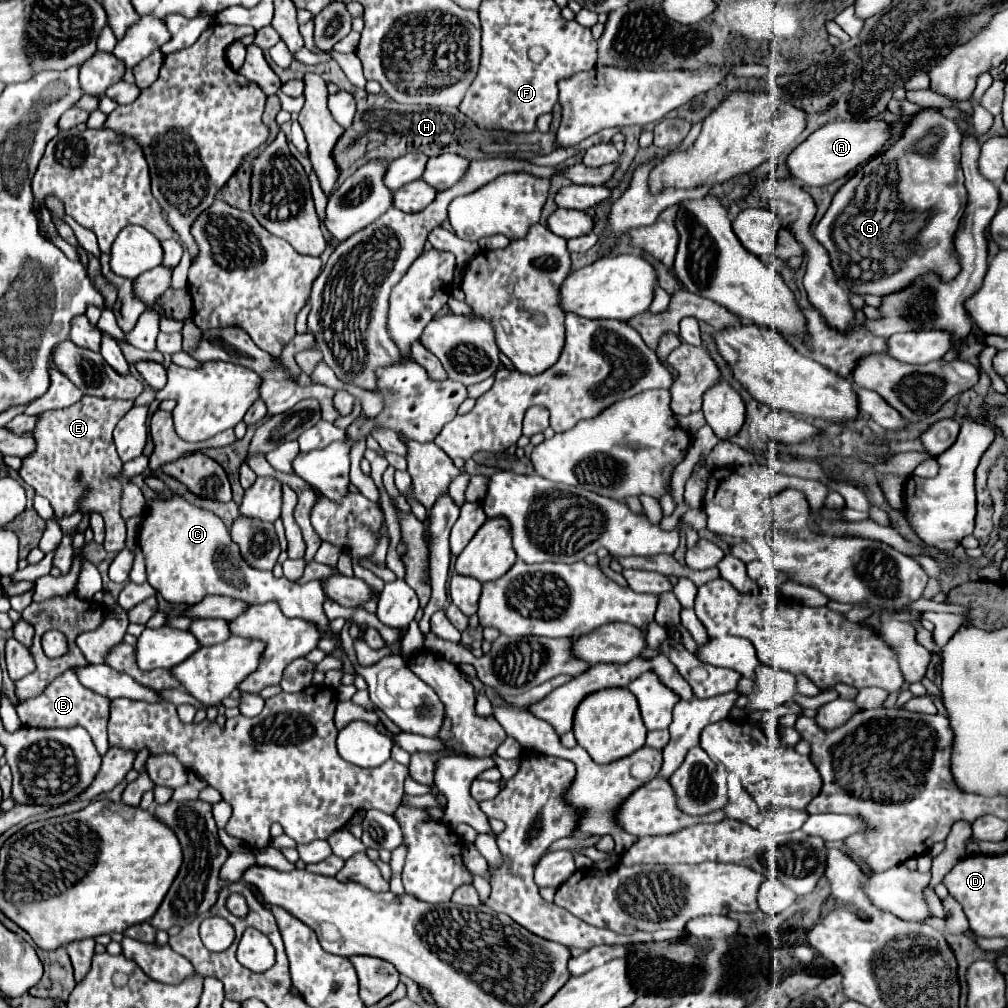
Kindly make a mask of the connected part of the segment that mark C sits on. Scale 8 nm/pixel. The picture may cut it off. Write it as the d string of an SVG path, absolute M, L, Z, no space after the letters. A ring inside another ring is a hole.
M178 494L166 500L148 500L138 532L138 546L146 560L148 582L170 604L194 606L206 596L230 596L246 600L248 604L274 600L288 618L304 618L314 620L314 624L330 626L322 610L326 594L322 592L320 580L300 586L284 576L276 578L270 570L252 568L242 558L238 544L232 542L230 530L222 520Z

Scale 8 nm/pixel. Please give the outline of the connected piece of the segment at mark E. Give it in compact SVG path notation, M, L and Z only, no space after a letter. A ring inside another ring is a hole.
M82 396L80 402L66 410L54 410L40 414L36 428L32 430L38 450L34 456L24 458L20 476L36 490L36 494L50 500L54 516L70 516L74 510L94 510L106 522L106 552L120 552L126 546L126 526L120 516L120 490L124 478L120 478L122 462L116 454L112 430L118 420L132 408L134 402L110 400L96 396ZM90 488L90 500L80 502L80 494Z

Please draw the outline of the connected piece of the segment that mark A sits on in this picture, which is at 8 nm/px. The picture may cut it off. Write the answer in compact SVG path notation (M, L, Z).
M868 118L862 122L834 122L818 128L812 132L790 156L788 156L788 168L790 172L808 186L826 186L830 182L836 182L844 176L848 176L858 166L866 164L870 158L878 156L888 138L890 138L892 124L888 120L880 118Z

